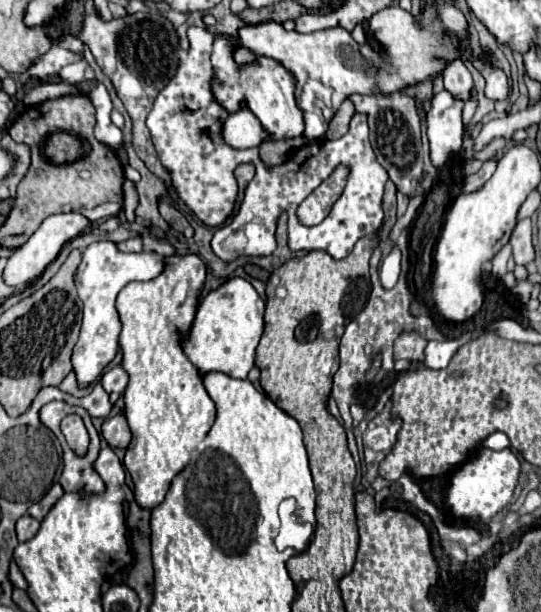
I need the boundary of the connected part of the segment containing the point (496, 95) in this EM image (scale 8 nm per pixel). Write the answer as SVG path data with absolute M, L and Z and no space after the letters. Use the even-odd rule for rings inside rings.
M480 57L476 59L476 67L482 71L482 75L486 77L486 95L494 101L502 101L508 97L508 79L500 69L494 69L492 65L486 65L486 61L482 61Z

